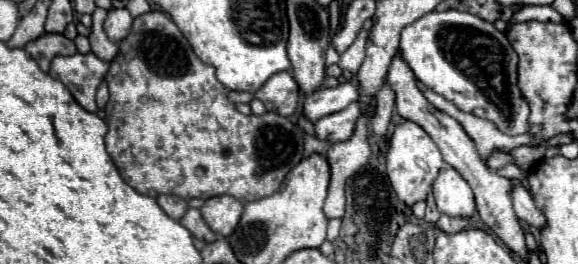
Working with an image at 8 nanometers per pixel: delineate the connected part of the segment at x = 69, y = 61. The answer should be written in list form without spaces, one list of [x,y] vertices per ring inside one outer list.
[[[92,52],[90,54],[74,54],[74,56],[60,56],[52,60],[50,76],[60,80],[76,102],[88,110],[96,112],[96,90],[108,70],[108,62],[102,62]]]

